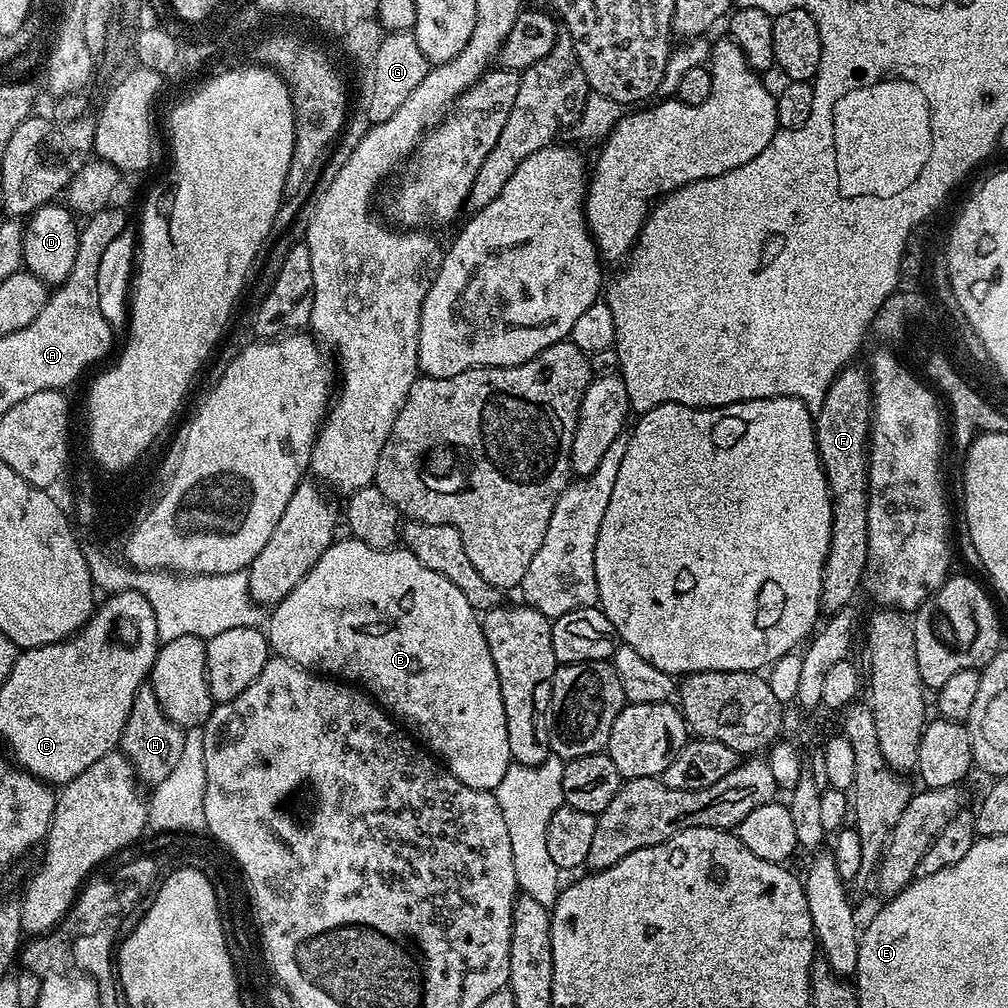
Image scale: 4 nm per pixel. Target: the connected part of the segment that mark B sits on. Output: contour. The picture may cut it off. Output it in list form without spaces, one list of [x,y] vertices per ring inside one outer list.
[[[351,538],[333,542],[322,554],[322,558],[318,558],[310,574],[306,574],[306,578],[302,578],[302,582],[298,582],[298,586],[294,586],[294,590],[290,590],[290,594],[286,594],[286,598],[282,598],[271,612],[266,620],[266,635],[269,649],[275,655],[292,660],[298,667],[306,668],[310,672],[323,674],[328,678],[339,678],[353,686],[359,686],[401,725],[408,726],[408,723],[412,723],[416,727],[415,735],[427,745],[431,755],[438,758],[439,763],[443,764],[454,778],[466,782],[466,786],[492,792],[500,785],[502,778],[506,778],[506,770],[514,761],[510,754],[510,738],[506,738],[506,710],[502,702],[502,690],[498,686],[494,658],[490,658],[477,609],[472,608],[470,602],[466,602],[466,594],[462,594],[462,590],[458,590],[458,586],[454,586],[450,578],[430,570],[430,566],[422,566],[422,562],[418,562],[418,558],[414,558],[414,554],[410,554],[403,546],[389,549],[371,548],[362,541]]]

